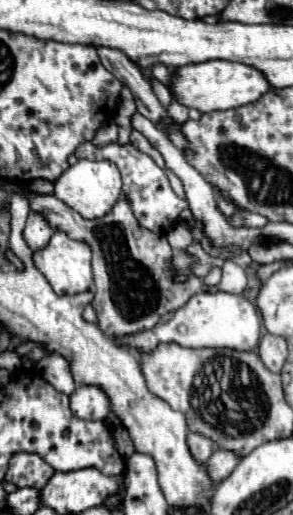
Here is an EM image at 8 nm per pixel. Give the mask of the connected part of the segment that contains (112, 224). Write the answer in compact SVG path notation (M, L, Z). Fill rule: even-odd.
M25 190L25 194L31 200L31 210L41 212L55 230L65 232L69 238L85 242L91 248L95 280L95 298L91 306L95 308L99 328L105 334L135 334L149 330L163 314L179 310L193 294L203 290L203 282L197 276L189 276L187 280L175 278L171 268L173 248L169 246L167 236L141 228L133 218L127 200L117 202L103 218L85 220L53 194L35 196L29 190Z

